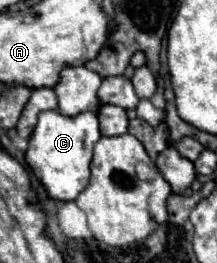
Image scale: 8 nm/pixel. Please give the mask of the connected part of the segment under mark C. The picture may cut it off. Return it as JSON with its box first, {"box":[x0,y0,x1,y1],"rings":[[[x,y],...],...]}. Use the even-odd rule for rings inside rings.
{"box":[25,109,101,201],"rings":[[[57,109],[43,111],[29,139],[25,151],[25,161],[33,175],[41,181],[47,195],[59,201],[73,201],[89,183],[89,163],[93,155],[93,145],[101,137],[97,113],[85,111],[75,117],[61,115]]]}

